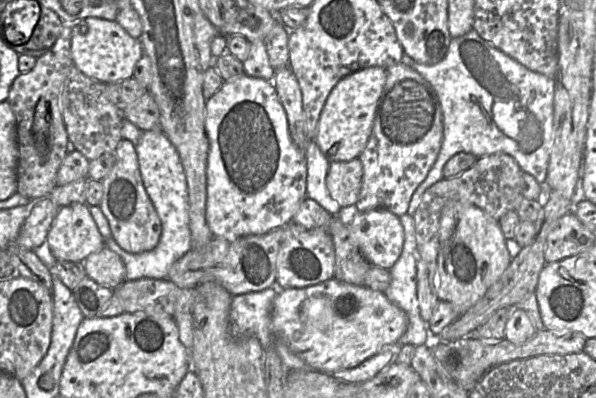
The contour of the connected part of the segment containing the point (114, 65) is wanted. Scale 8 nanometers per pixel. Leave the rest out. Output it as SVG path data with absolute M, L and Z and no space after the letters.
M87 17L71 27L73 65L99 82L113 83L132 77L135 64L143 54L140 40L130 36L115 20Z

